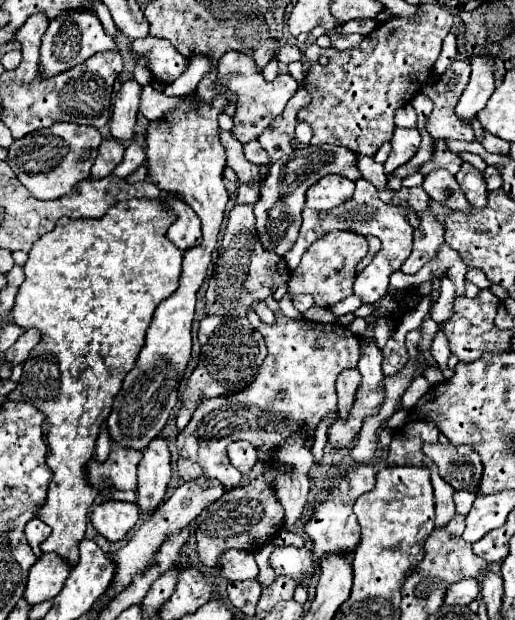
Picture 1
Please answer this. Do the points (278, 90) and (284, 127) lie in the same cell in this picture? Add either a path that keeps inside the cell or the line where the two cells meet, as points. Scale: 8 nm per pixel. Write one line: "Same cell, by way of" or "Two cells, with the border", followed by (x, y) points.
Two cells, with the border (258, 139), (258, 136), (270, 125), (270, 122), (284, 111), (288, 100), (294, 96), (299, 88)

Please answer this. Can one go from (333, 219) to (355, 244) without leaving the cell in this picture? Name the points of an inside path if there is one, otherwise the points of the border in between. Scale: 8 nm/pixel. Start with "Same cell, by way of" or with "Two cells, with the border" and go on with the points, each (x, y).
Two cells, with the border (292, 272), (300, 265), (306, 250), (316, 240), (328, 234), (328, 232), (347, 230), (365, 235)

